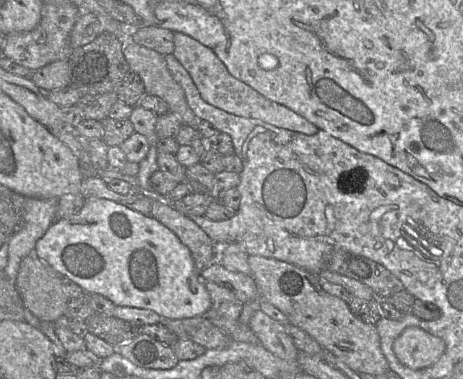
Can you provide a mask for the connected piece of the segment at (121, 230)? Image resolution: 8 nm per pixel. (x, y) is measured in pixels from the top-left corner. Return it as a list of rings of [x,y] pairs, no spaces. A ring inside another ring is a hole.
[[[86,198],[79,213],[55,220],[50,225],[34,250],[41,260],[79,285],[84,293],[103,295],[115,306],[148,309],[168,319],[202,317],[211,308],[205,280],[196,268],[189,248],[155,218],[112,200]]]

